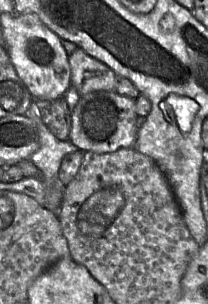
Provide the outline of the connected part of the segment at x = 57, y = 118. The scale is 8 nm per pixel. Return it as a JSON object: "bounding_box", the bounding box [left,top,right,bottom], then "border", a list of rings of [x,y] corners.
{"bounding_box":[35,97,72,141],"border":[[[65,97],[56,100],[35,100],[44,124],[57,139],[68,141],[72,112],[68,108]]]}

